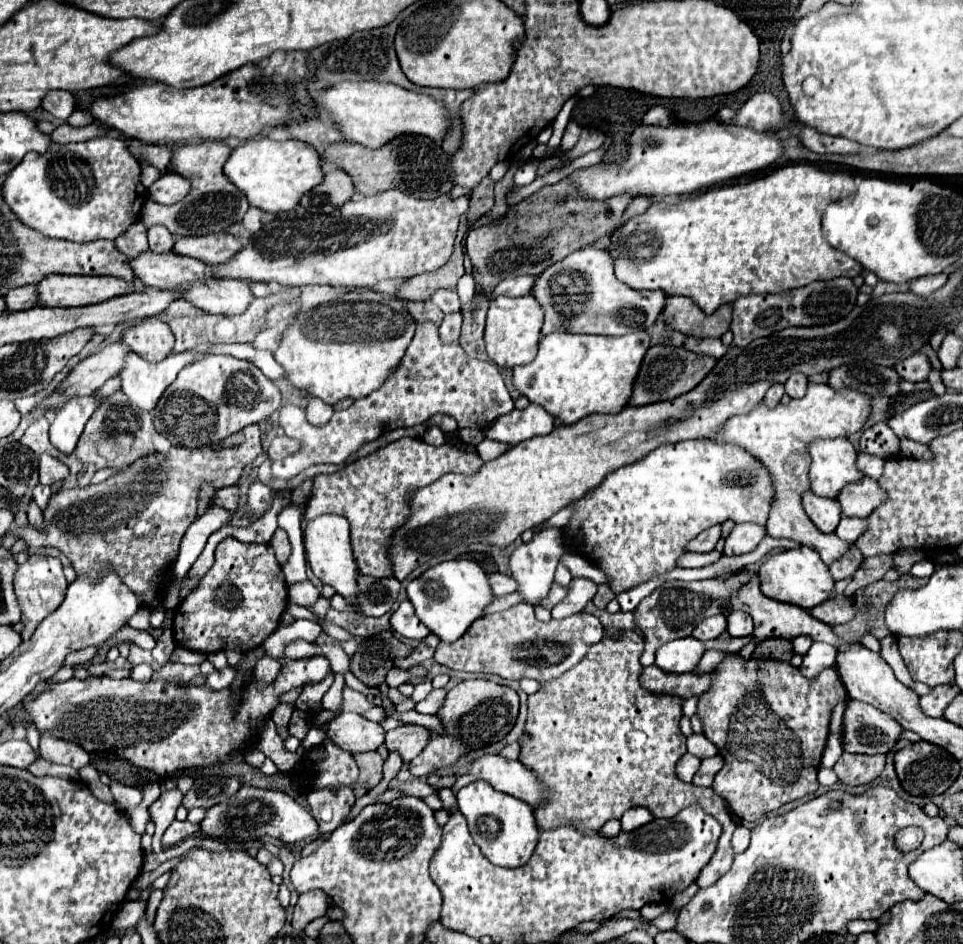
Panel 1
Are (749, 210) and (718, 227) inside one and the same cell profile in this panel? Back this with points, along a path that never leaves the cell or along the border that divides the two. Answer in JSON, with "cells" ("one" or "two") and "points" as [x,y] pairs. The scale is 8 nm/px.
{"cells":"one","points":[[726,221]]}

